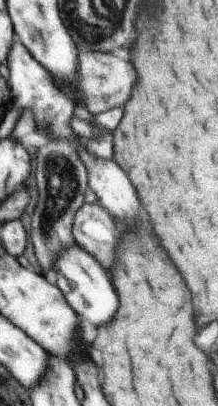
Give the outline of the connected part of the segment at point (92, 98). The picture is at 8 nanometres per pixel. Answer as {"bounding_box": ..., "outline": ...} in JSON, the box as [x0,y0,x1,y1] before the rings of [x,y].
{"bounding_box":[53,51,136,115],"outline":[[[79,51],[78,79],[70,87],[61,79],[53,77],[53,80],[70,99],[79,98],[88,111],[96,115],[112,108],[122,107],[128,101],[130,91],[134,89],[134,83],[136,83],[136,71],[128,61],[120,61],[110,53]]]}

